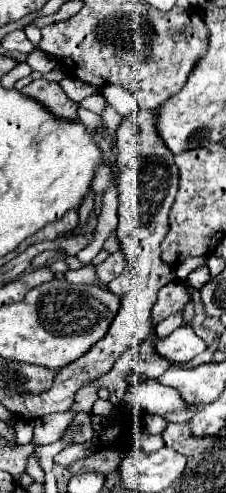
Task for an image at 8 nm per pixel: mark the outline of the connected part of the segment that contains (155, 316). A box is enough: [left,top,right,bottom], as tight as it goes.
[152,282,190,326]

